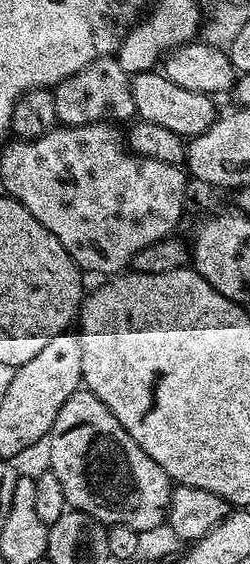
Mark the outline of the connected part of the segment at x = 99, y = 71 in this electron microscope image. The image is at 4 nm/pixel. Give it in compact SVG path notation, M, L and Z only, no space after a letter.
M117 56L101 57L88 67L80 67L76 75L68 75L60 84L53 86L56 99L56 115L64 125L97 125L99 123L122 123L135 116L131 74L120 67Z

